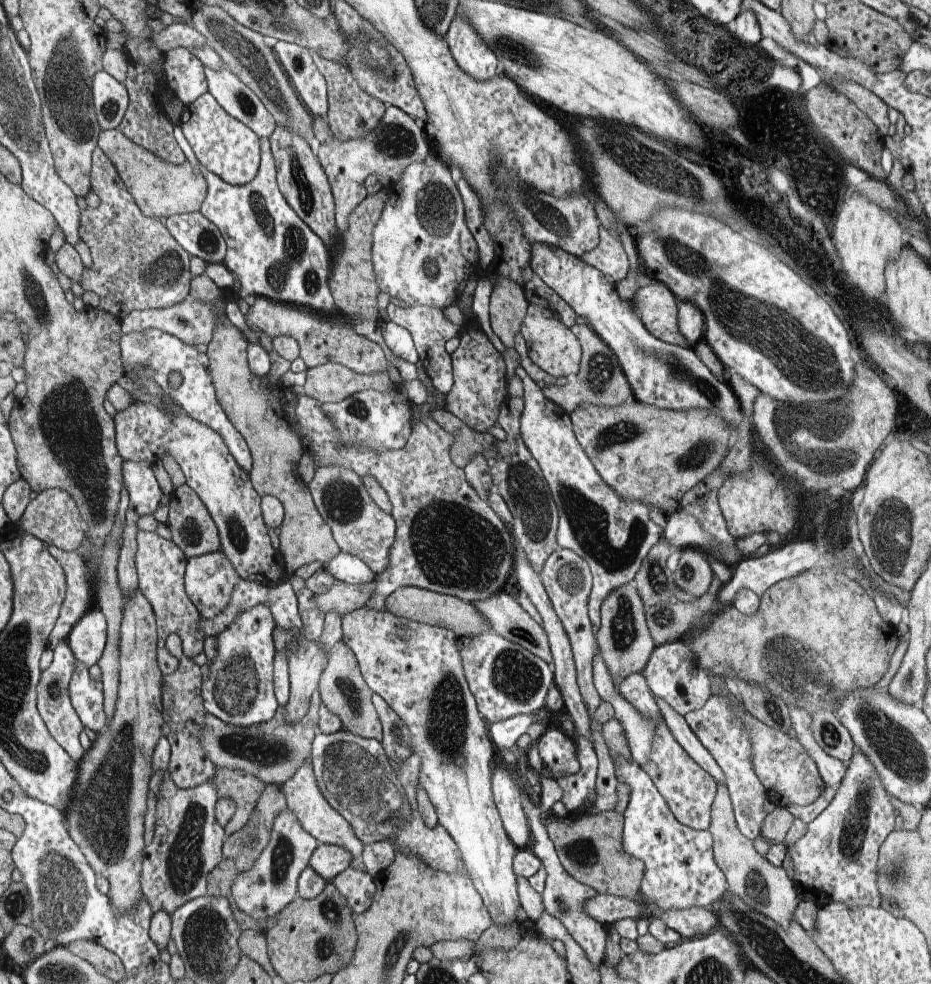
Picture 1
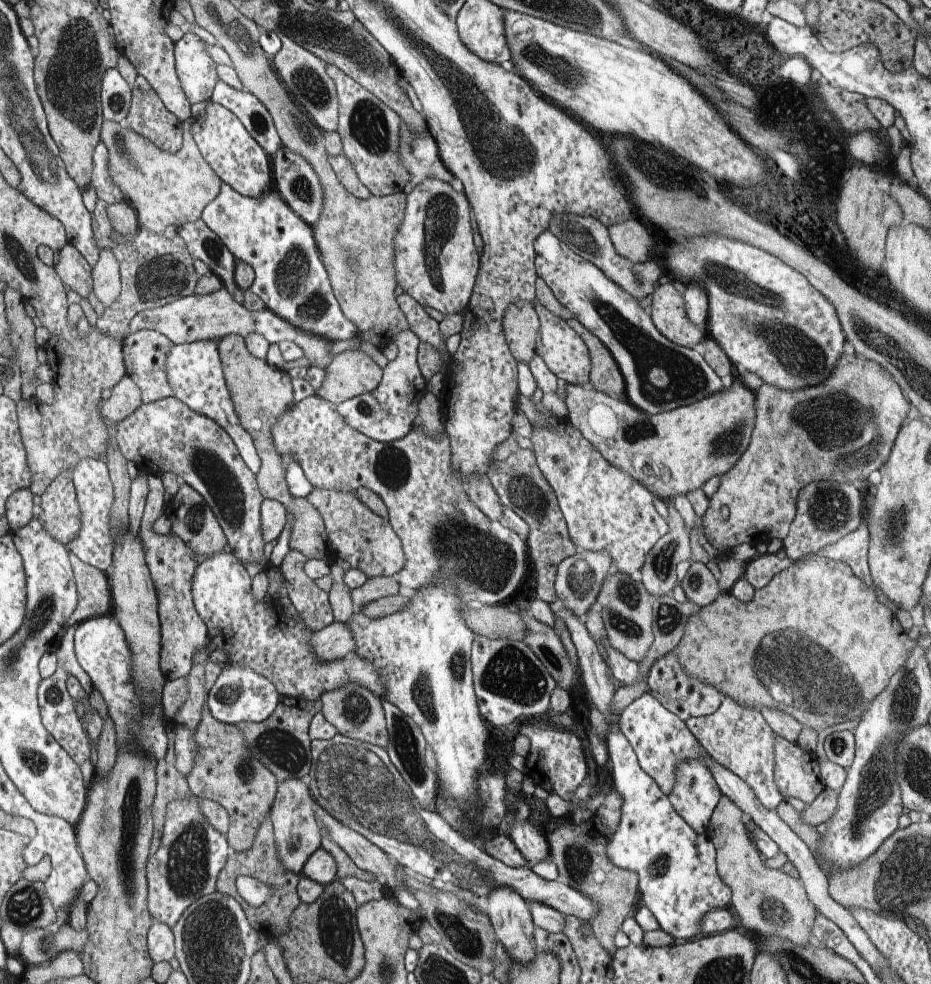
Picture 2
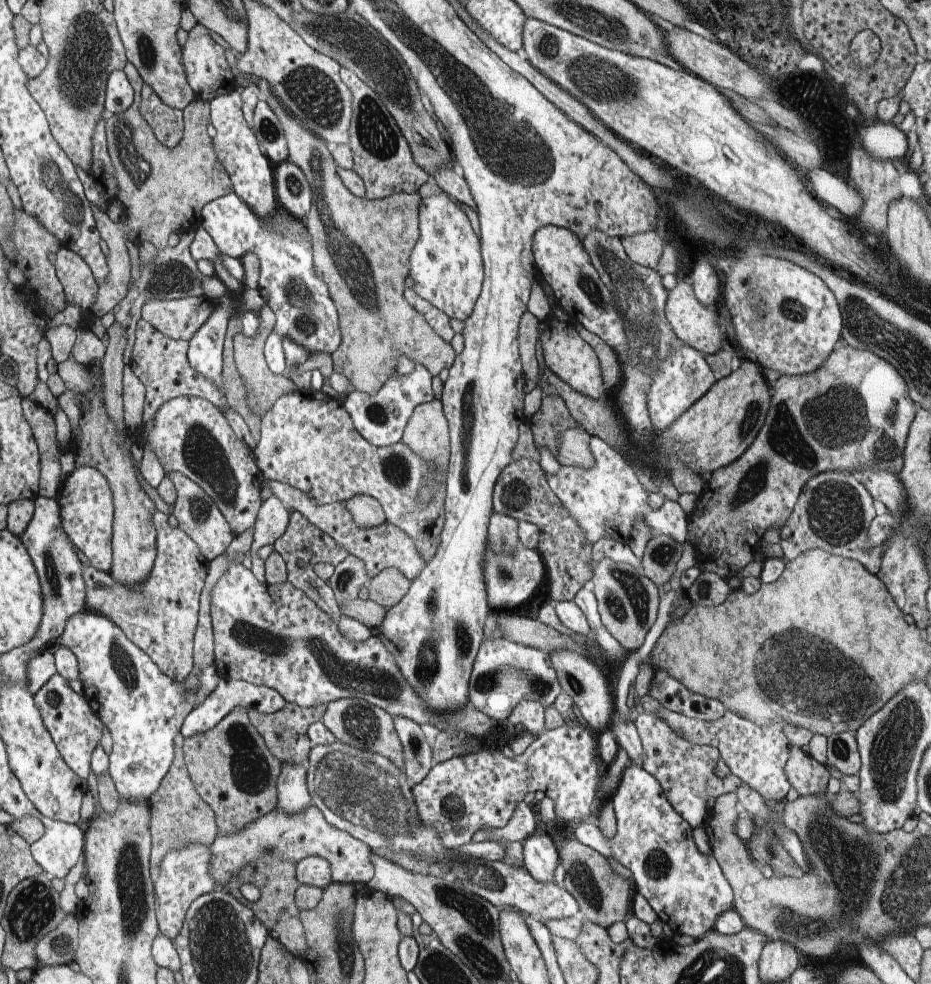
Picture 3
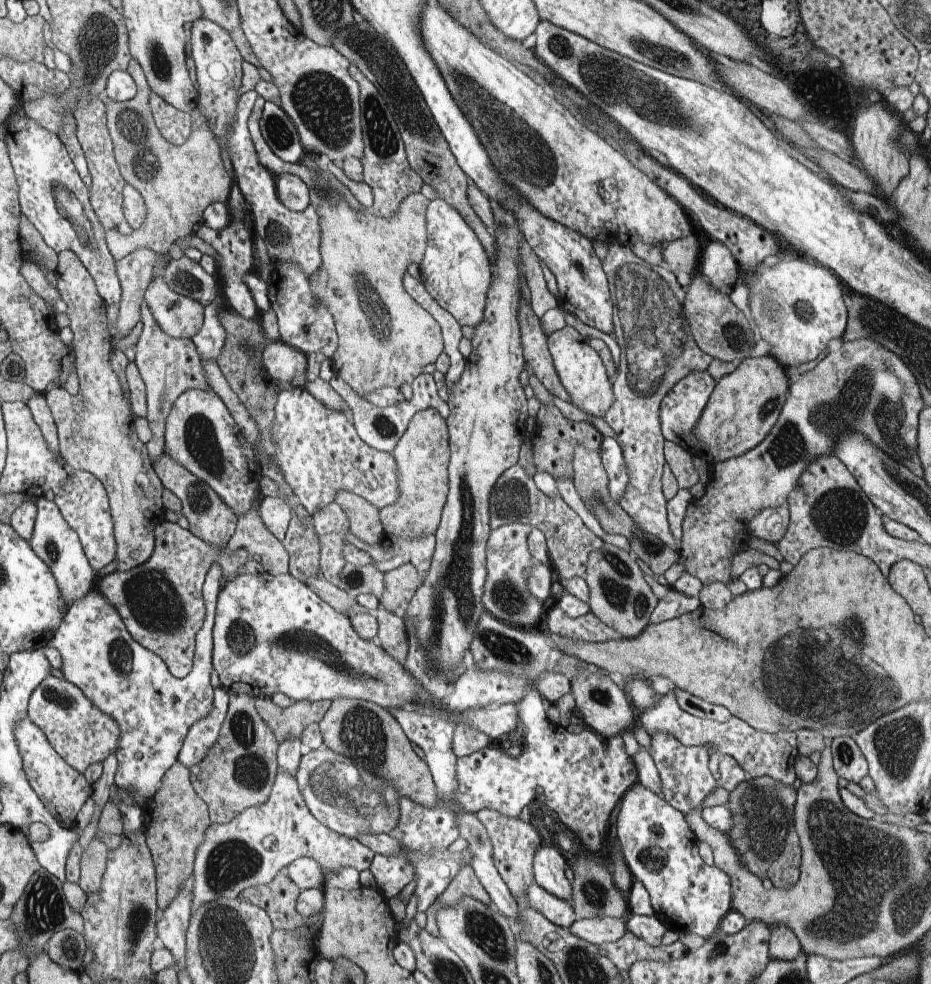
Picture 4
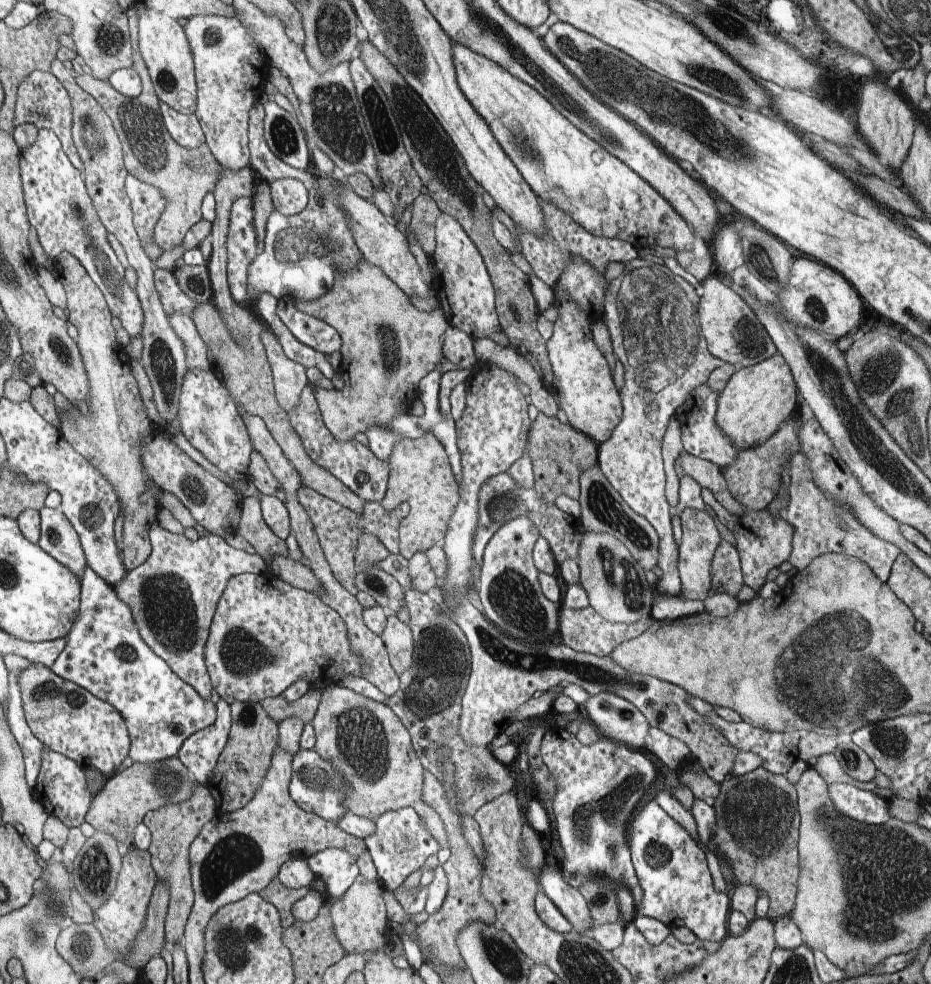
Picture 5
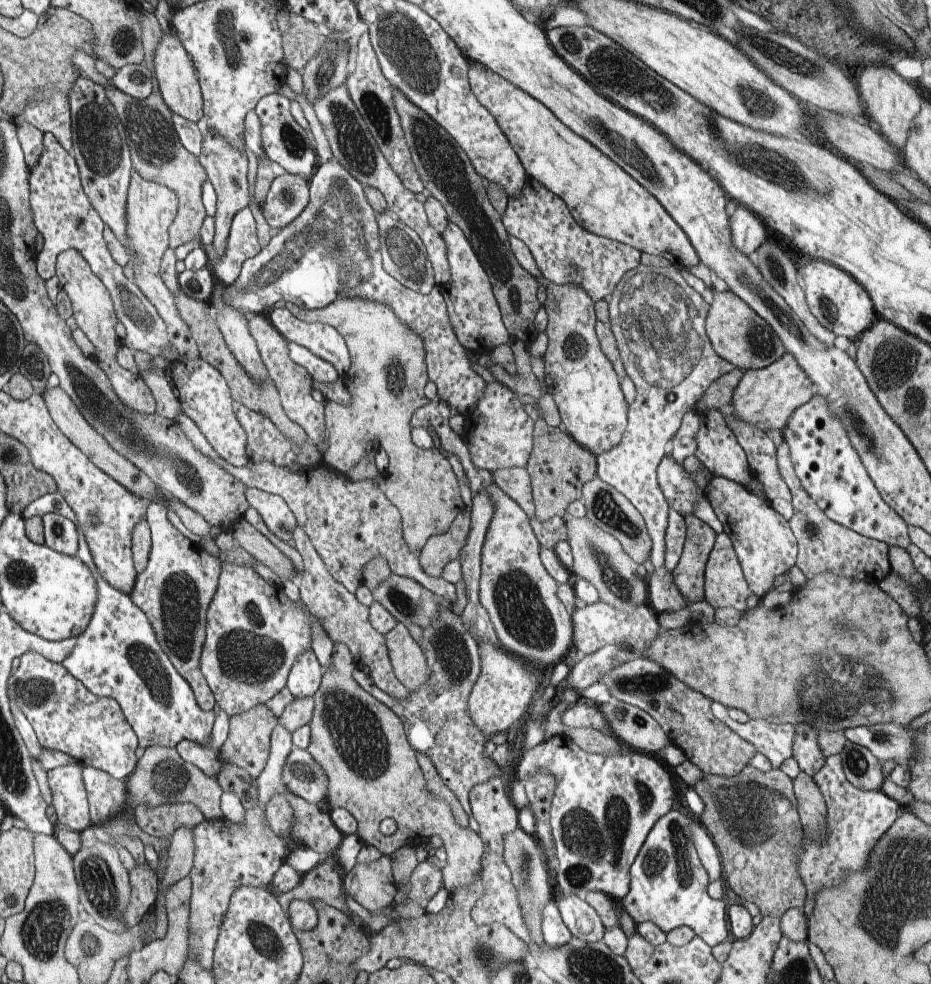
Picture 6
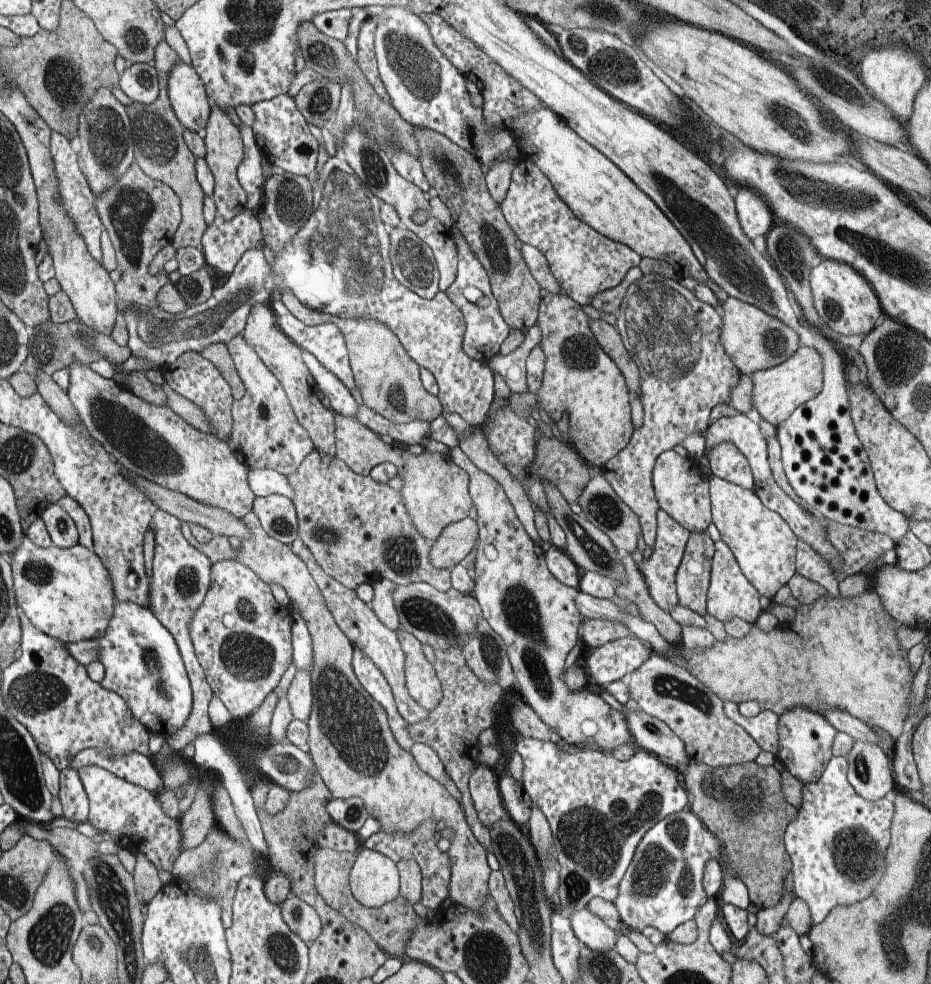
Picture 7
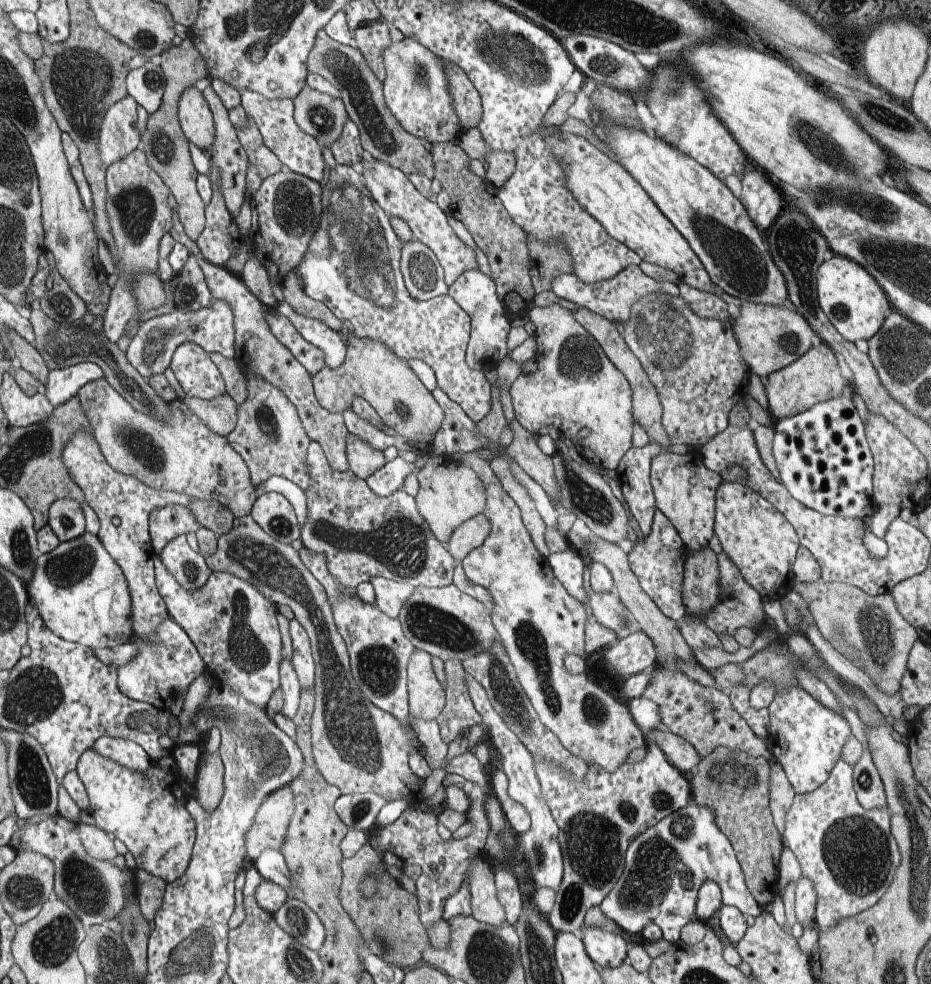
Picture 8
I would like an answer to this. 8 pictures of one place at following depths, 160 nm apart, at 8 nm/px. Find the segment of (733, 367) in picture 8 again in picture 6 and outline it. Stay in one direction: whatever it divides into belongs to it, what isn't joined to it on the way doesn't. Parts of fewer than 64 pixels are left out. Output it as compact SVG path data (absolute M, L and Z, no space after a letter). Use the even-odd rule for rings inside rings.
M640 263L638 268L632 268L630 272L626 272L622 276L622 280L618 282L618 286L614 287L614 290L611 294L612 299L609 300L609 316L612 318L612 332L618 340L618 348L620 348L619 353L621 359L623 360L623 365L625 366L625 371L627 372L630 380L635 384L636 387L636 398L632 404L629 404L628 407L628 416L626 425L626 430L622 435L622 440L618 443L618 446L612 447L609 451L603 452L597 456L597 475L608 485L612 485L617 491L620 491L637 509L638 512L642 515L644 519L649 537L651 538L652 544L649 552L650 564L655 568L655 575L648 576L646 580L647 583L647 593L648 593L648 605L654 608L654 611L658 614L662 612L672 612L674 610L680 610L688 605L688 602L681 595L681 592L678 590L678 587L673 581L672 573L669 573L665 569L665 530L667 527L667 516L668 511L670 510L668 501L666 497L662 494L658 479L657 479L657 466L660 464L662 457L666 455L666 444L672 440L673 436L676 434L676 431L680 428L682 419L688 411L696 411L697 402L705 396L707 388L718 378L728 374L731 370L735 369L733 364L730 364L727 360L719 357L719 354L714 350L711 340L707 337L707 332L705 331L705 320L707 319L709 310L711 306L702 298L701 294L698 294L683 277L681 267L674 266L672 264L668 265L668 270L653 270L653 266L646 266Z

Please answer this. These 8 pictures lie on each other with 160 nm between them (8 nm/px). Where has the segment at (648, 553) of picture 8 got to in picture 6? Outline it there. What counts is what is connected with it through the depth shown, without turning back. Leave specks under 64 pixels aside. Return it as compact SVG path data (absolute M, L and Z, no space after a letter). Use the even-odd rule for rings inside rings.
M674 509L668 511L665 530L665 569L672 573L683 553L687 535L685 518Z

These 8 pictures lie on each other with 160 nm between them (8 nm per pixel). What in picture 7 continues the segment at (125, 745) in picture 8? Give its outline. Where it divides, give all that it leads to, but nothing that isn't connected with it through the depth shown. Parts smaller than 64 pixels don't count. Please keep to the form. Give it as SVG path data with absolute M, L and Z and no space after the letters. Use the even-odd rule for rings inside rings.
M89 748L78 753L71 762L71 767L77 771L88 765L98 765L113 771L120 778L134 785L145 787L152 793L165 790L164 779L154 765L153 759L140 753L117 755L108 753L106 749Z

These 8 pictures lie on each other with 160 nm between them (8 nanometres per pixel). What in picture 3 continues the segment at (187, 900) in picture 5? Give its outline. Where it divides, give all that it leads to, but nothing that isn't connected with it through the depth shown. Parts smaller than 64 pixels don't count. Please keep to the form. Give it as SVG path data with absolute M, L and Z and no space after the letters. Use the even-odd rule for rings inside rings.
M181 731L177 732L174 738L174 757L172 768L169 770L160 789L149 797L148 806L150 806L150 833L152 834L152 866L150 874L152 880L156 878L160 871L160 862L170 850L180 850L184 846L192 844L202 844L202 846L211 846L212 842L218 838L218 824L212 808L202 800L196 793L184 760L184 737Z

